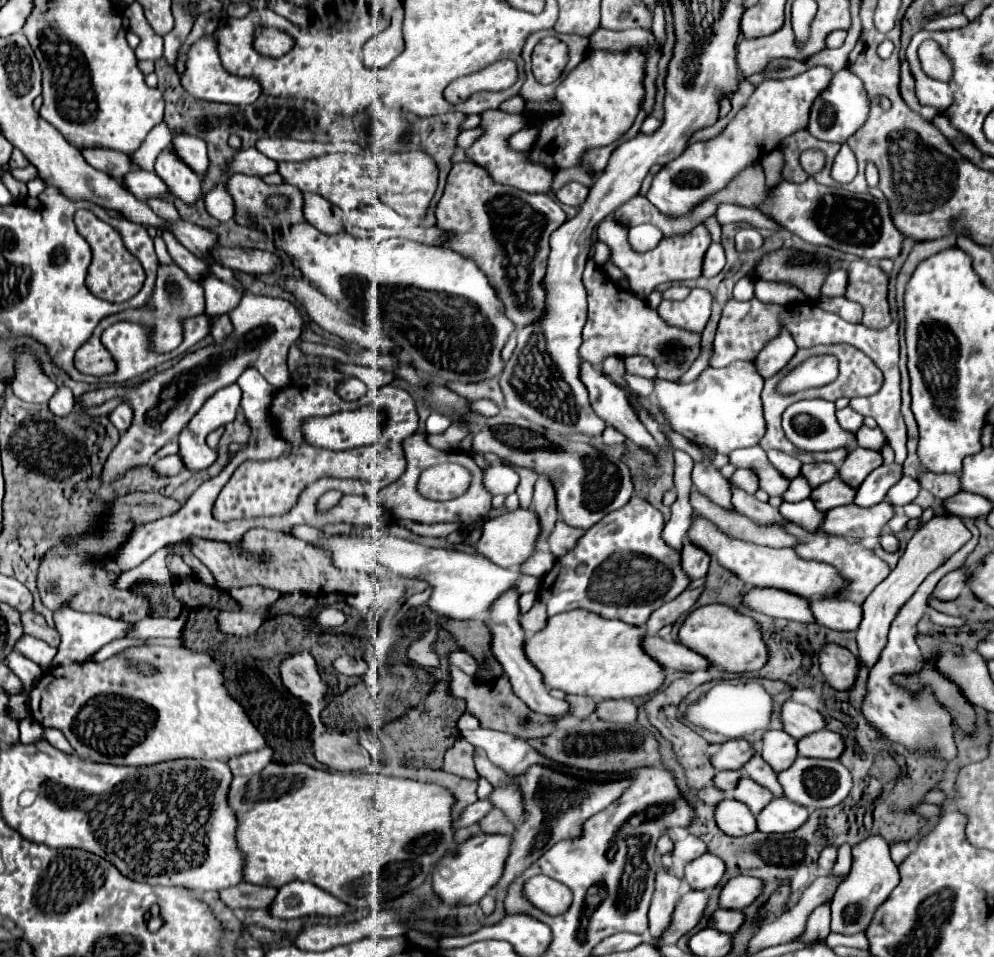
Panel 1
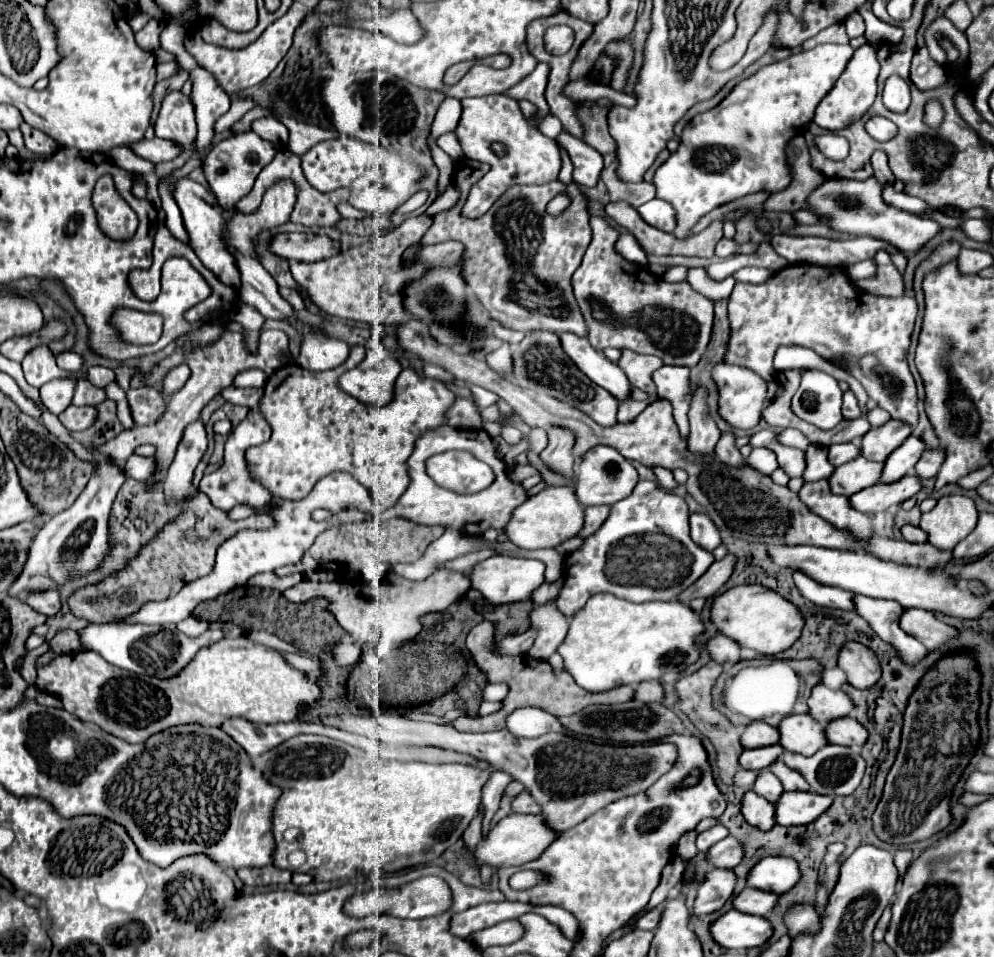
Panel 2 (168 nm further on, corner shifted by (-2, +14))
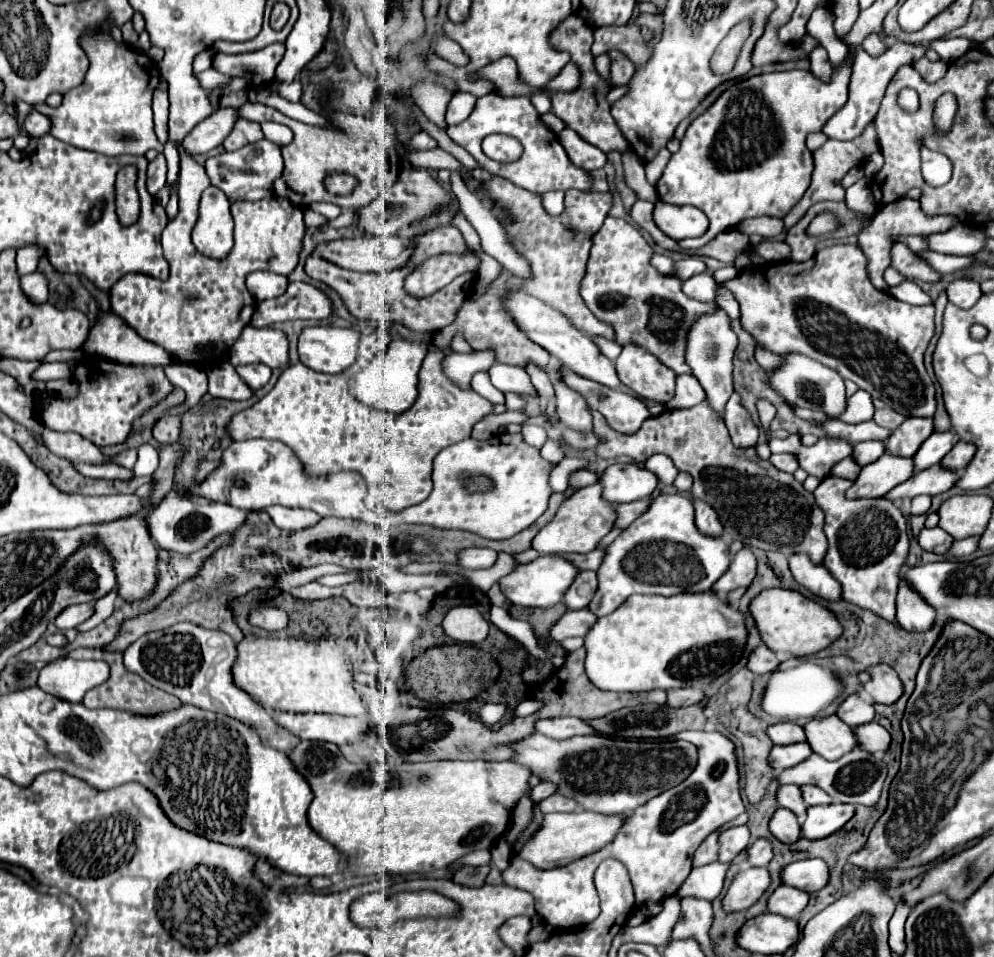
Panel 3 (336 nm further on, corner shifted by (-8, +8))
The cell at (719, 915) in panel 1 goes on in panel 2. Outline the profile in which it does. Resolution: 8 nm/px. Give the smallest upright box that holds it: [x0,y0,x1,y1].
[732,888,778,916]

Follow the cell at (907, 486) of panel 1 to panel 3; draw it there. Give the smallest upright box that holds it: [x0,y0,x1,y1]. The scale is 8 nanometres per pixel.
[942,442,976,472]

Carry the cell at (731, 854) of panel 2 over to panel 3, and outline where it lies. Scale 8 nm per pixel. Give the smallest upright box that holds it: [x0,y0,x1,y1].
[748,838,774,866]

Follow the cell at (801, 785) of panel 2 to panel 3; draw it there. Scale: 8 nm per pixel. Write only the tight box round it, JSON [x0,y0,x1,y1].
[804,786,832,806]

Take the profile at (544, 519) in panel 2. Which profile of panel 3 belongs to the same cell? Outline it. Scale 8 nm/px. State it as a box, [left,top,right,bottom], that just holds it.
[532,484,616,554]

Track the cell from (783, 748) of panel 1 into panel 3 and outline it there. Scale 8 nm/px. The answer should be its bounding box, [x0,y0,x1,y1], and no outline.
[804,714,858,760]

